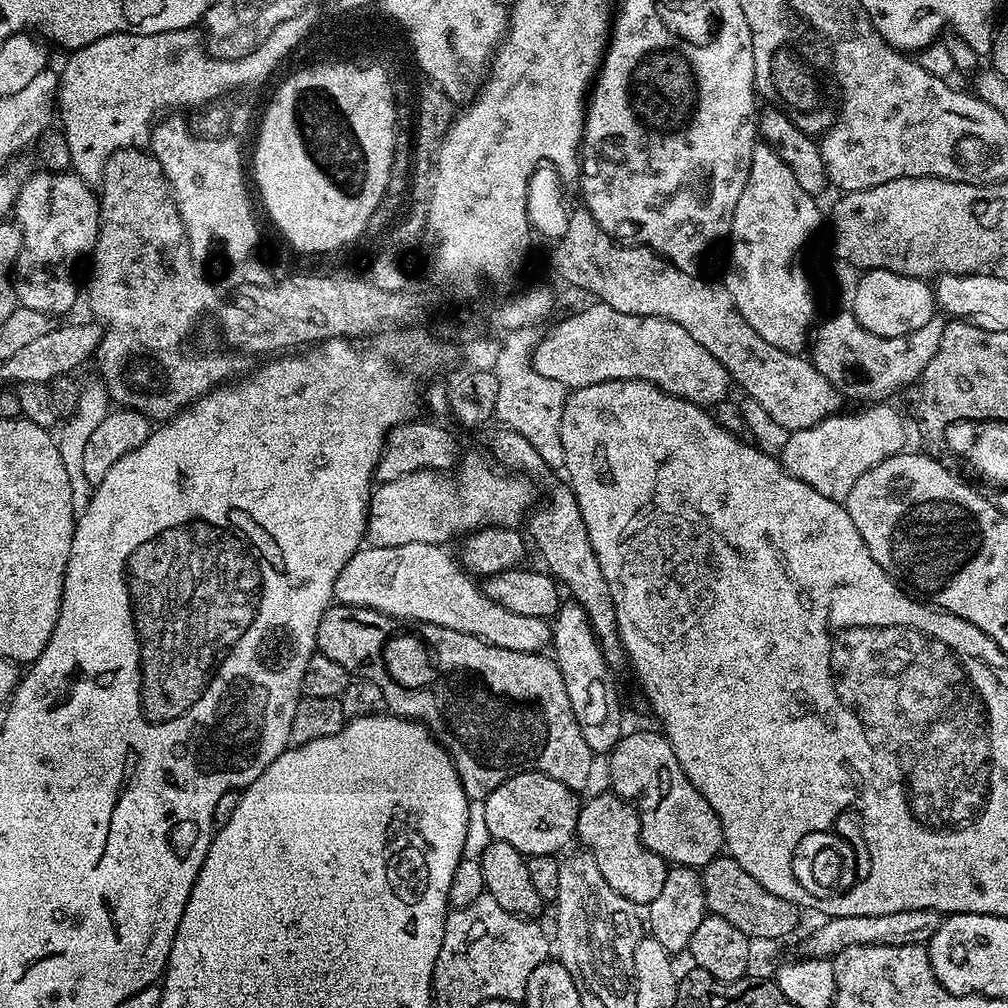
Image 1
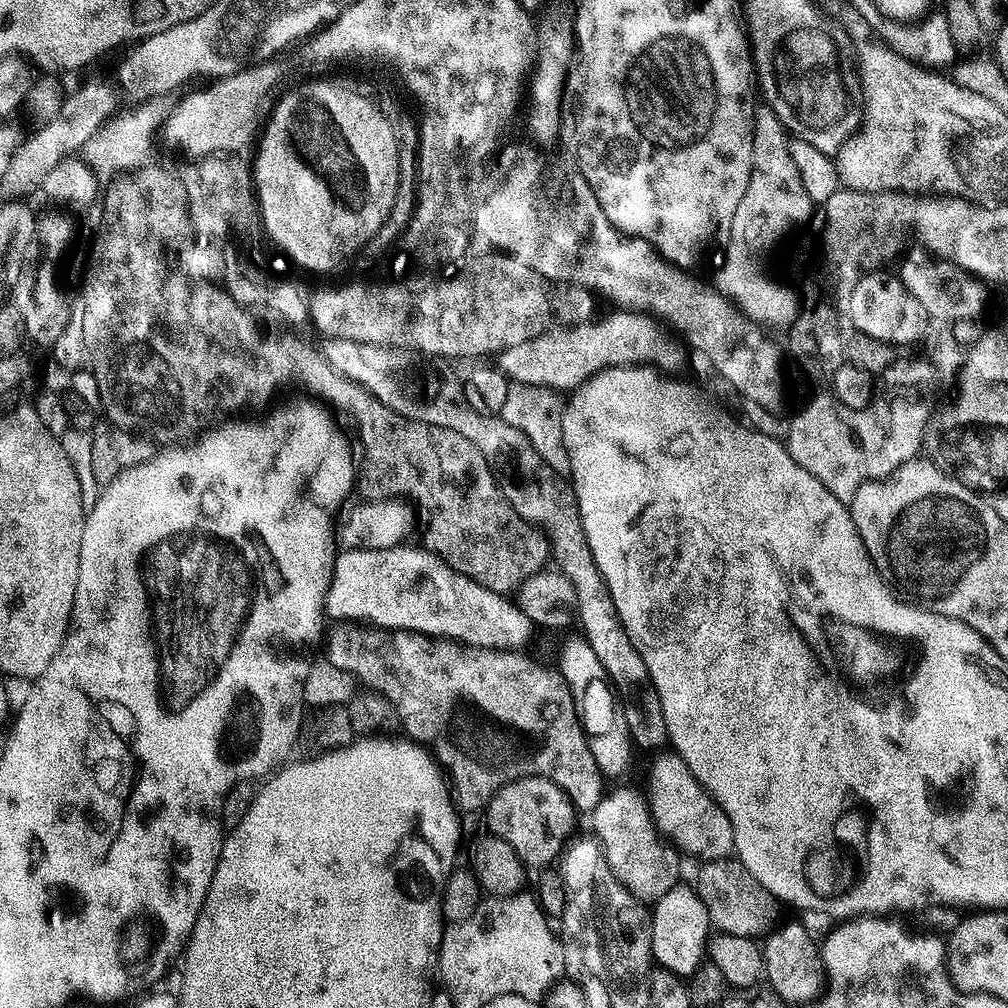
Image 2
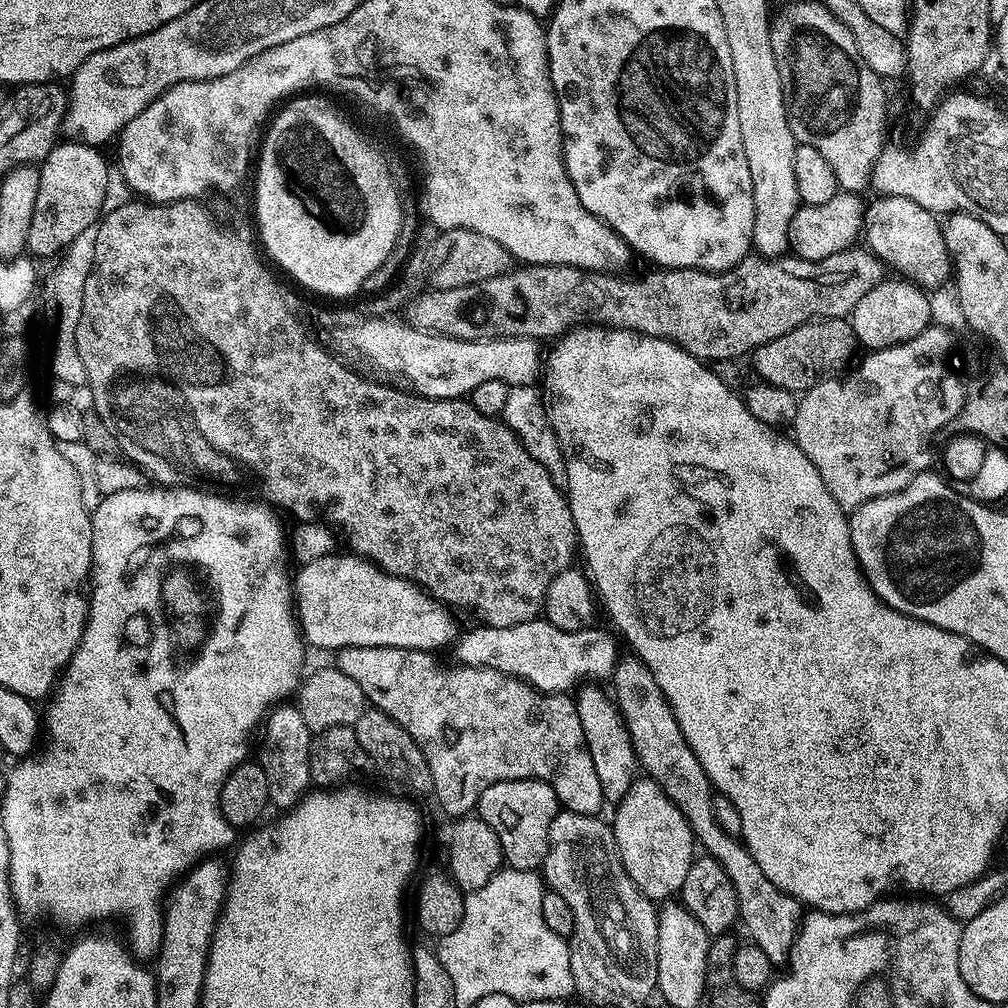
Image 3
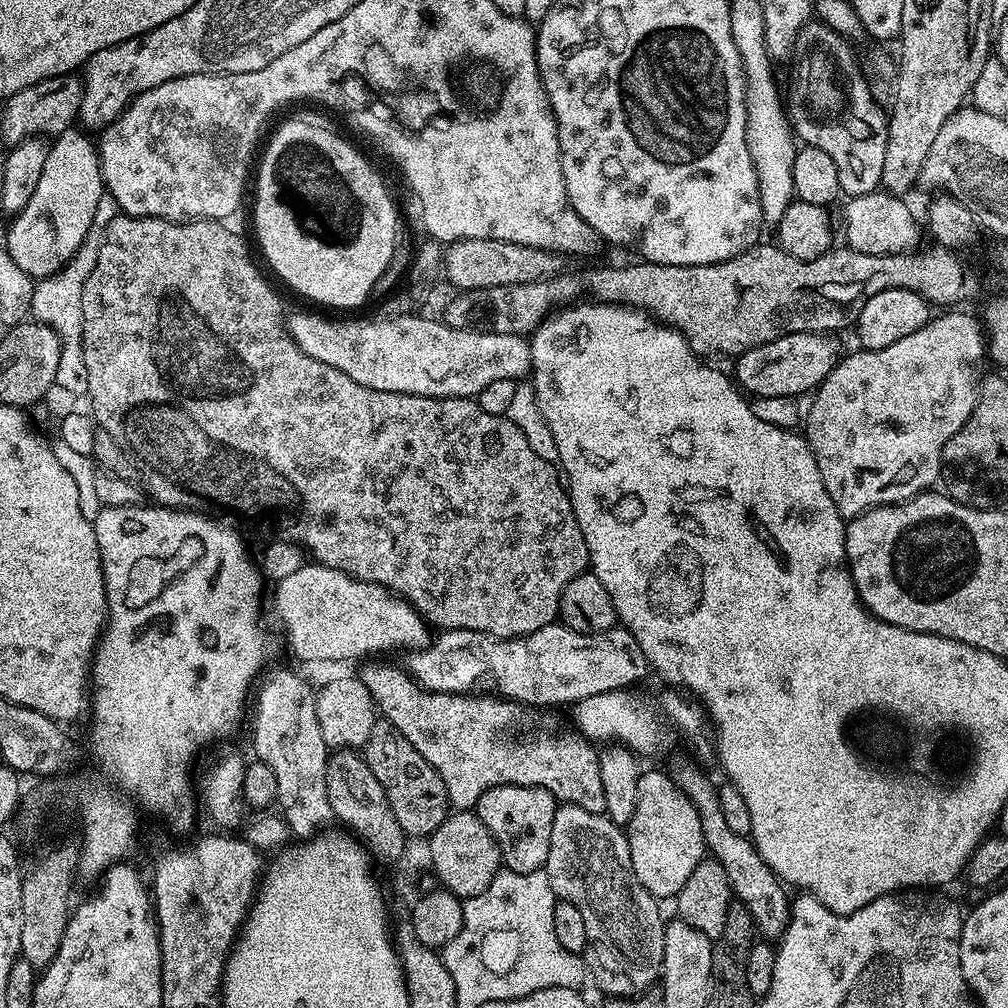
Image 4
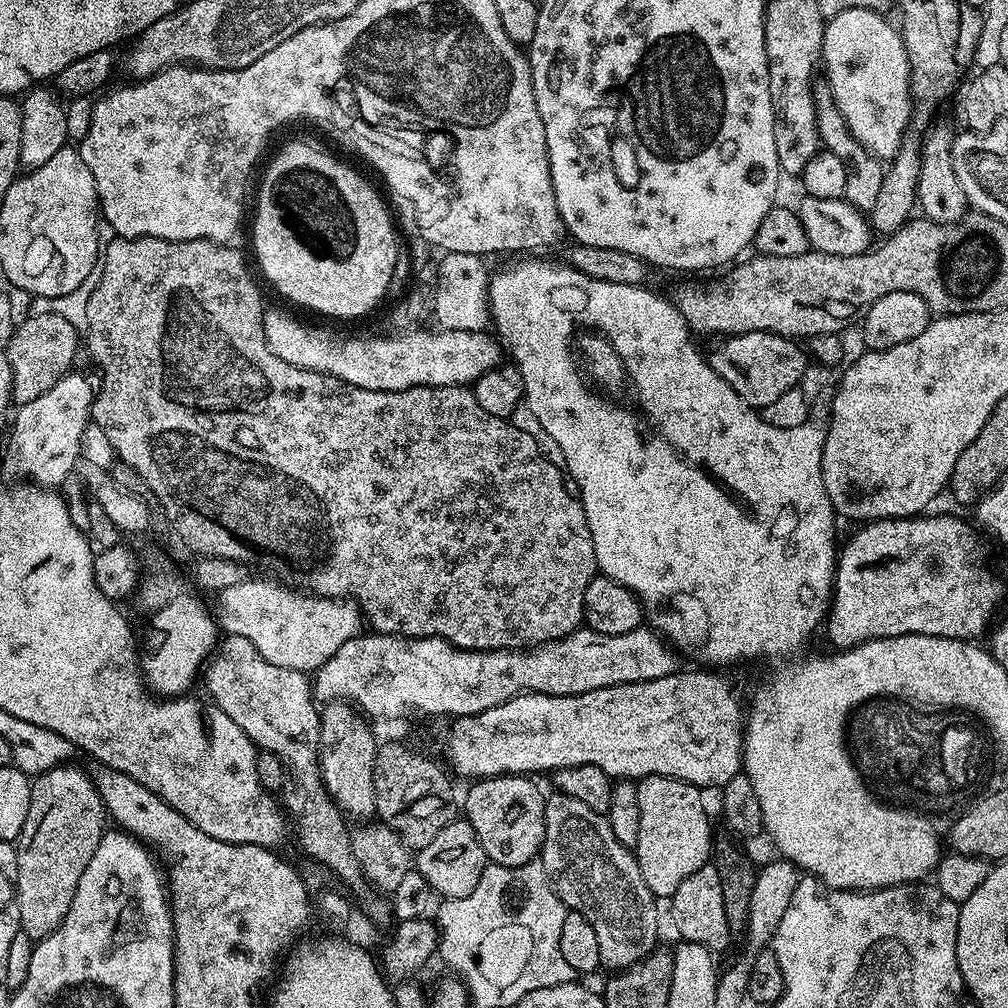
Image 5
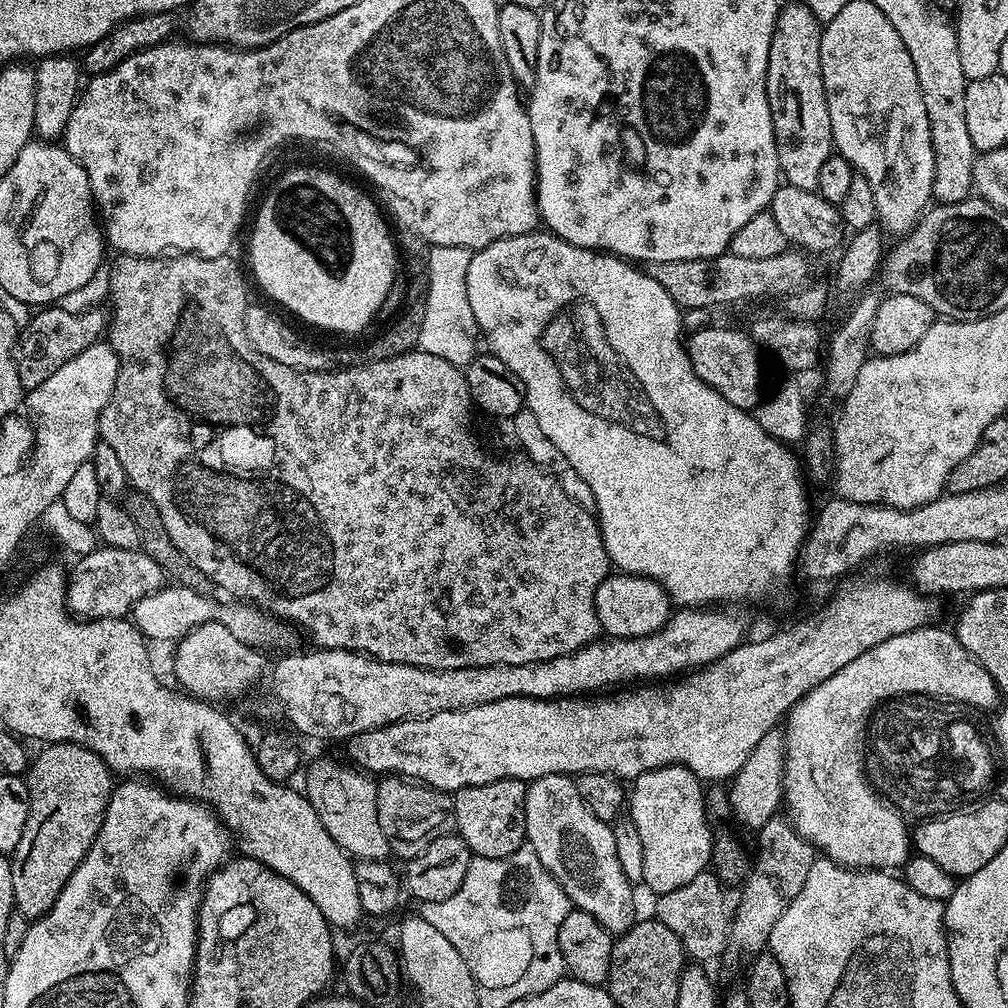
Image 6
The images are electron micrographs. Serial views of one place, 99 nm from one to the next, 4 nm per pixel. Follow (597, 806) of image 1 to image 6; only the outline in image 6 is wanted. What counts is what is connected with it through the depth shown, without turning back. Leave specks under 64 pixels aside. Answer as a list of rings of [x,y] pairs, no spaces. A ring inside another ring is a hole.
[[[681,764],[643,772],[631,781],[626,812],[642,838],[642,884],[657,897],[686,886],[712,863],[712,831],[706,822],[705,799],[700,779]]]

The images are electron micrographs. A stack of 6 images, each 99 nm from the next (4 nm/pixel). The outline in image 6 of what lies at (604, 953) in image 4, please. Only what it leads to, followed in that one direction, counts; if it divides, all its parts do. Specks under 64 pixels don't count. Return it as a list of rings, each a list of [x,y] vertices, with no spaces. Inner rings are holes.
[[[546,774],[542,778],[531,781],[527,785],[528,793],[524,799],[526,814],[527,843],[538,854],[542,866],[555,878],[556,884],[568,896],[569,905],[581,908],[586,914],[598,918],[602,926],[610,933],[621,934],[630,931],[638,919],[636,913],[636,896],[632,893],[633,881],[622,874],[622,866],[618,863],[618,850],[614,847],[613,825],[607,820],[598,818],[586,802],[582,802],[582,794],[578,794],[575,779],[568,774]]]

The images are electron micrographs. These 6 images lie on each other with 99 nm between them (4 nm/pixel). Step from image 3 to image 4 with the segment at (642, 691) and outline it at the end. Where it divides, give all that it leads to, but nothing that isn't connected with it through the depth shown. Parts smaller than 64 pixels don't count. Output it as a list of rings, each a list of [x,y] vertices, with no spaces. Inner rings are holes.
[[[680,760],[673,768],[670,768],[672,781],[678,786],[678,790],[682,790],[682,794],[686,794],[686,798],[690,798],[690,802],[694,804],[698,810],[698,822],[702,822],[702,838],[704,839],[705,849],[719,862],[722,870],[726,870],[726,878],[730,882],[735,899],[739,903],[744,904],[750,910],[752,921],[756,923],[759,935],[764,938],[779,938],[783,936],[786,926],[788,925],[788,913],[790,911],[790,896],[783,892],[782,881],[770,870],[770,866],[766,866],[766,862],[758,854],[755,844],[747,836],[739,836],[734,834],[734,830],[730,830],[730,825],[726,822],[726,814],[722,814],[722,806],[720,805],[720,794],[717,785],[712,785],[712,780],[700,768],[695,768],[692,764]]]

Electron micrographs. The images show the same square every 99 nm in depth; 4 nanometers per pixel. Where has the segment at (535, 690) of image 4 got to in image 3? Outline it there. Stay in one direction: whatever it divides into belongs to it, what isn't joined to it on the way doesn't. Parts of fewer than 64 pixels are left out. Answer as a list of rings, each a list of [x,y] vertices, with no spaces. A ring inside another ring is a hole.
[[[537,618],[518,626],[479,627],[470,629],[465,636],[463,633],[455,641],[454,649],[460,655],[457,656],[459,663],[475,668],[493,668],[508,676],[516,676],[531,684],[537,692],[567,693],[577,687],[578,680],[583,681],[585,678],[600,682],[603,676],[604,679],[611,677],[618,659],[613,638],[599,626],[567,632],[558,630],[558,626],[549,620]]]

